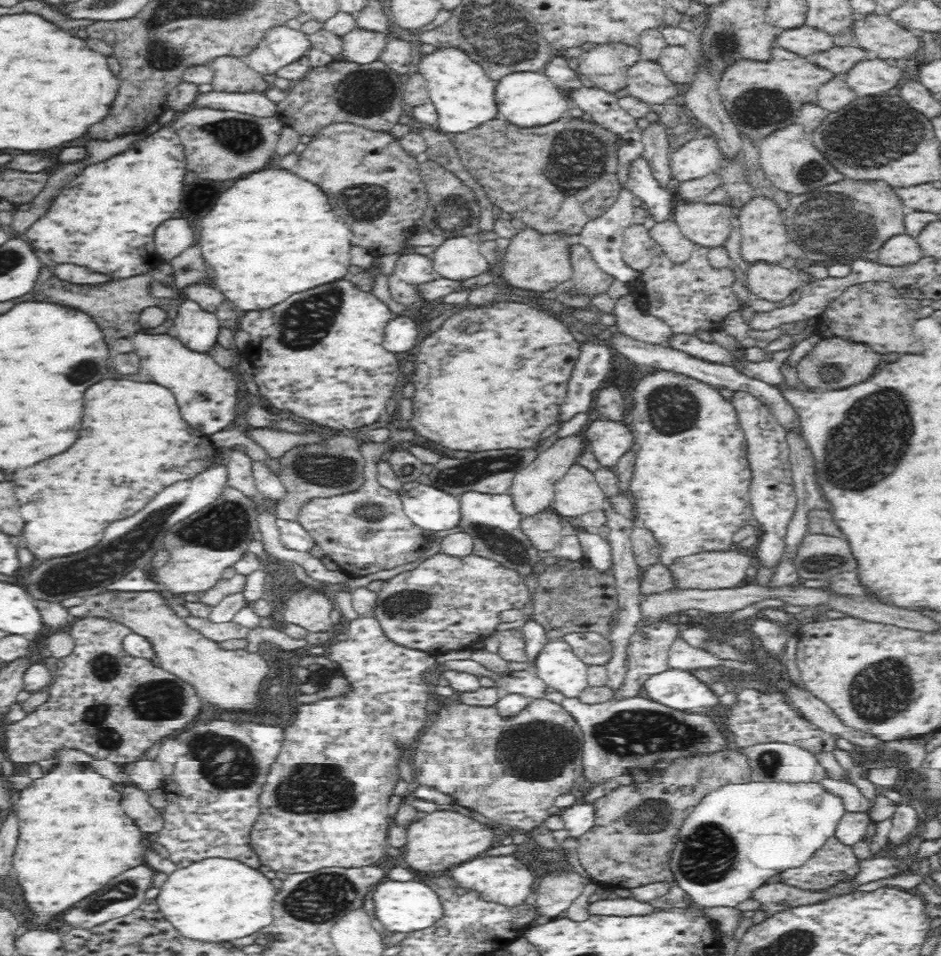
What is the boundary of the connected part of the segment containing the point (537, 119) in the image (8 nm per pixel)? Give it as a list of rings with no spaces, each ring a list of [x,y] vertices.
[[[539,72],[512,73],[496,83],[495,99],[499,115],[516,127],[546,127],[550,123],[563,119],[566,110],[570,107],[562,93],[550,83],[544,74]]]

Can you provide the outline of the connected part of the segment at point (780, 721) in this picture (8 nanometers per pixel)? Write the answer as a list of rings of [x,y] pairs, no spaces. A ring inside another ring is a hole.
[[[742,689],[737,703],[727,713],[727,726],[735,733],[736,743],[742,748],[752,744],[788,743],[809,751],[835,749],[835,739],[831,733],[824,732],[804,716],[799,717],[793,707],[785,703],[783,693],[760,693],[756,690]]]

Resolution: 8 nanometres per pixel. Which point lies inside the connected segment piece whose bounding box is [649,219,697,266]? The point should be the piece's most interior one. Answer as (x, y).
(678, 249)

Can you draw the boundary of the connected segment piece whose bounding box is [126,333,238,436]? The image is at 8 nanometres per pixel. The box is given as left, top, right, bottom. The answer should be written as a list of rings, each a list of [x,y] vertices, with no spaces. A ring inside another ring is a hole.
[[[137,333],[131,338],[131,342],[135,348],[134,352],[140,358],[139,369],[134,376],[126,378],[154,382],[168,388],[178,398],[184,420],[206,436],[214,436],[231,427],[236,418],[238,400],[238,384],[231,371],[220,367],[210,355],[201,355],[188,350],[180,341],[172,339],[168,334]]]

